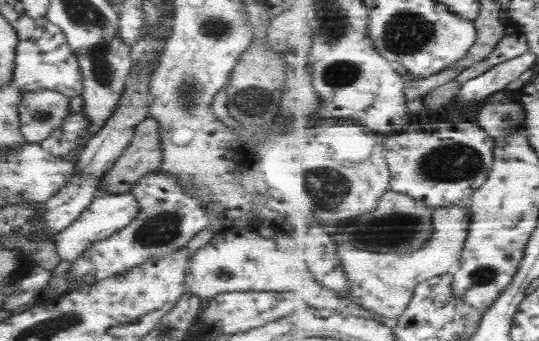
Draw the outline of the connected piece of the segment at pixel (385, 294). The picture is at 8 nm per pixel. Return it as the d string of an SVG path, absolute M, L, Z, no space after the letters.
M462 203L445 208L433 209L435 234L423 249L413 253L383 253L372 249L345 249L340 247L341 261L344 263L351 286L351 295L362 302L367 310L380 315L388 324L395 324L407 311L417 285L427 279L452 273L458 267L469 240L473 221L470 206Z

